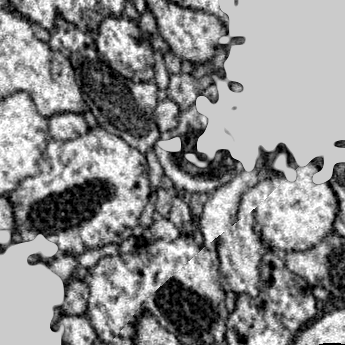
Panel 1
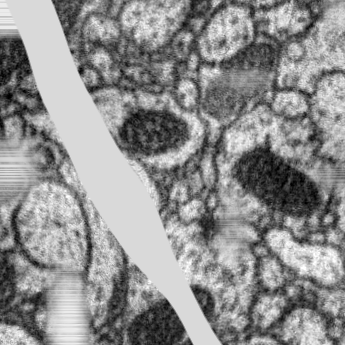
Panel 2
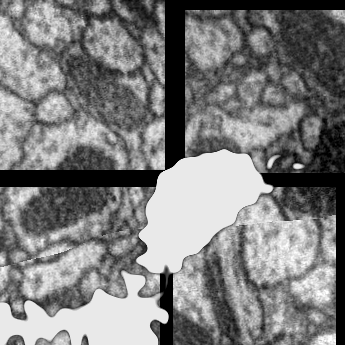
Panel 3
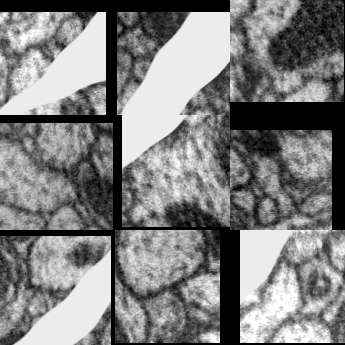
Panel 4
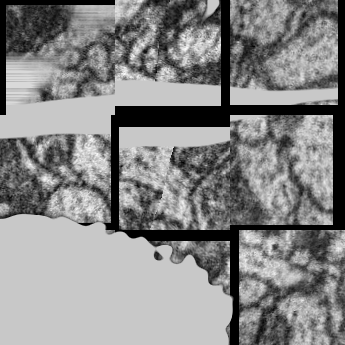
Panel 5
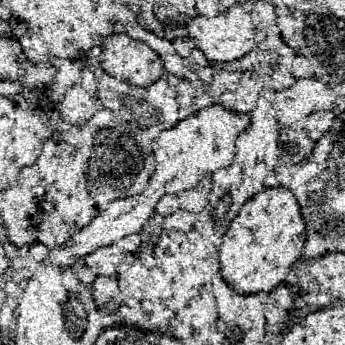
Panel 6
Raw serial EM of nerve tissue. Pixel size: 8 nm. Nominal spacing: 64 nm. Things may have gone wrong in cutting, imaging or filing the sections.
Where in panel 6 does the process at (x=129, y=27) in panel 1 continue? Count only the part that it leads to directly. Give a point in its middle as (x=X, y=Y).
(x=123, y=57)

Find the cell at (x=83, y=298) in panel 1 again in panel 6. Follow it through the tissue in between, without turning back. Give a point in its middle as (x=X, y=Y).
(x=105, y=261)

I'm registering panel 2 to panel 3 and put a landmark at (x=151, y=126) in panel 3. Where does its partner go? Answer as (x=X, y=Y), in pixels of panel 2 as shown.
(x=195, y=116)

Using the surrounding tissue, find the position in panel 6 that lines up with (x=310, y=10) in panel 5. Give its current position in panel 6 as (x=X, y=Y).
(x=22, y=22)

